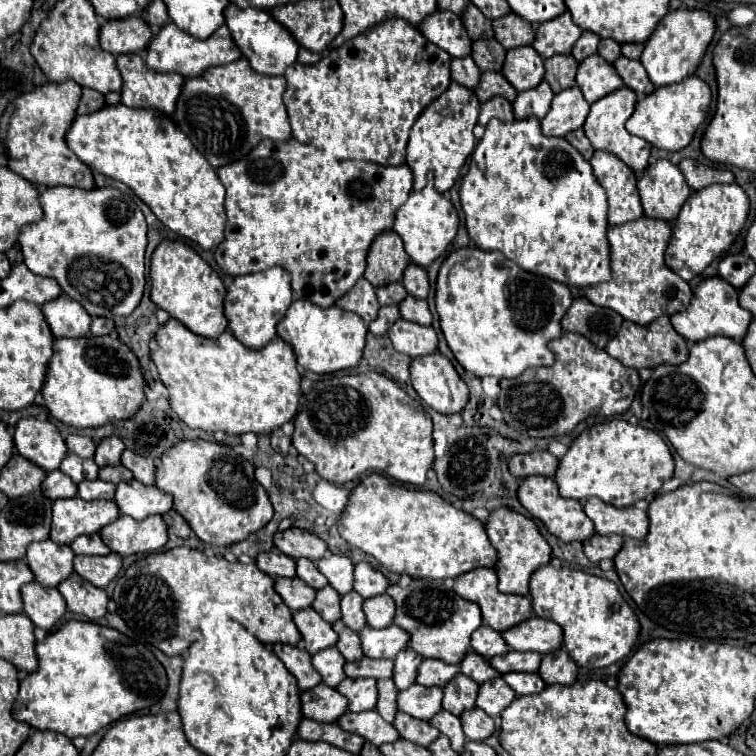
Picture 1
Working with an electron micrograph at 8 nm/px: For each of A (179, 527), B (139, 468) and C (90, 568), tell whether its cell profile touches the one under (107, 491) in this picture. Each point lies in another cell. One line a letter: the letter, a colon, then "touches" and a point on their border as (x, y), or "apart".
A: apart
B: apart
C: apart

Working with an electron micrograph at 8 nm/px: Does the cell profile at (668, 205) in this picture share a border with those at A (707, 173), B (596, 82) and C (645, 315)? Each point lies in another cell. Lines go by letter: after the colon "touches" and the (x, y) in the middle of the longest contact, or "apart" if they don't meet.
A: touches (684, 178)
B: apart
C: touches (657, 218)

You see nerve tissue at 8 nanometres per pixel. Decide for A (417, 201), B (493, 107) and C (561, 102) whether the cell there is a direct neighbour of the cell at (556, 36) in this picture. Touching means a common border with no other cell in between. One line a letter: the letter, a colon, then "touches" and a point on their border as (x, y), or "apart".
A: apart
B: apart
C: apart

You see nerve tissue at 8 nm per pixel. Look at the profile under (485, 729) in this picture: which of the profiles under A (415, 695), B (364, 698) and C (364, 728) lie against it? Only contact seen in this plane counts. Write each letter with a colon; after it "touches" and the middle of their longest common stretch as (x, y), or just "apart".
A: apart
B: apart
C: apart

